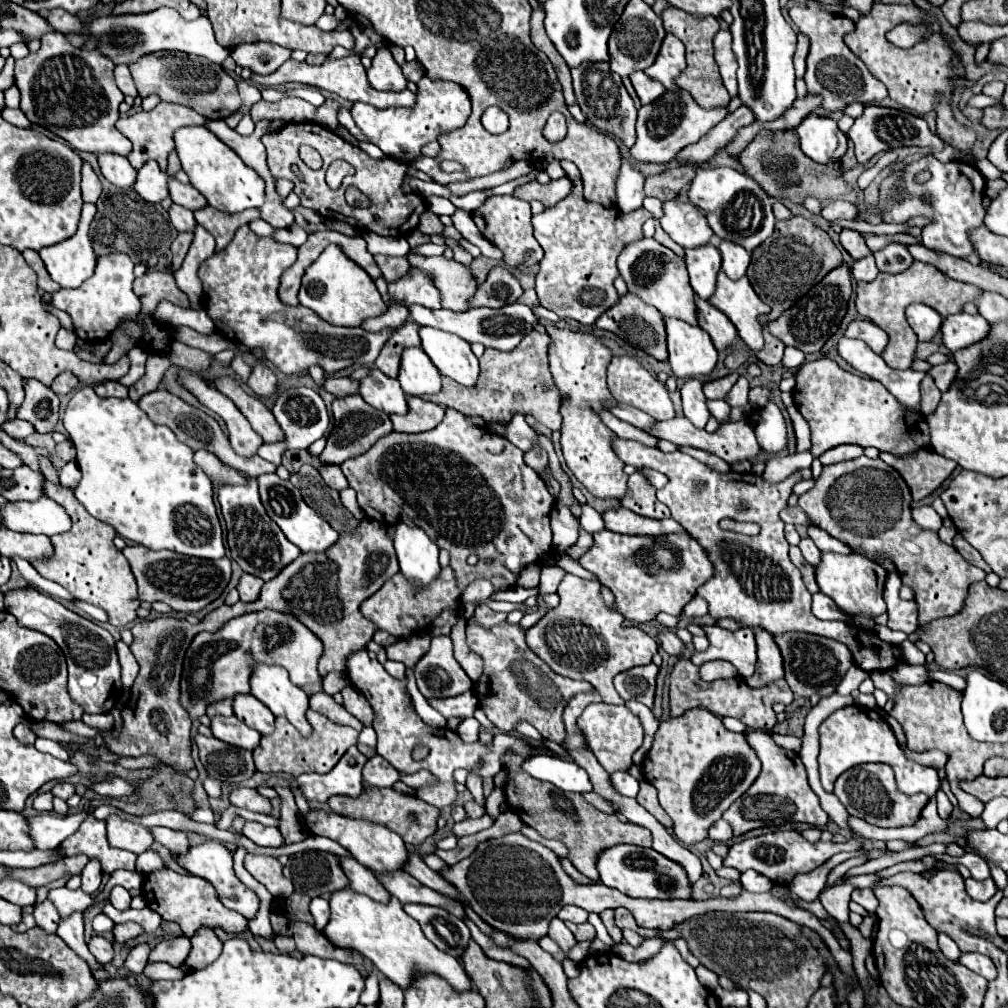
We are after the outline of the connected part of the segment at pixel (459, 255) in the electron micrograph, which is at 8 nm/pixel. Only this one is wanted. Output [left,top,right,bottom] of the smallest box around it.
[445,239,473,265]

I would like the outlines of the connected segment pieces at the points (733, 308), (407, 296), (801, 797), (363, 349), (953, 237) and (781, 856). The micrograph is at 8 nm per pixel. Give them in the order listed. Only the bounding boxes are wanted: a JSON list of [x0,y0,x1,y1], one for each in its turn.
[[709,271,769,351],[389,267,441,309],[723,731,829,837],[199,225,395,375],[877,155,985,257],[723,831,865,885]]

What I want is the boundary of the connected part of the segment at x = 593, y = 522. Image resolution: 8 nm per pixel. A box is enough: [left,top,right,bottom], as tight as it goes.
[579,503,605,533]

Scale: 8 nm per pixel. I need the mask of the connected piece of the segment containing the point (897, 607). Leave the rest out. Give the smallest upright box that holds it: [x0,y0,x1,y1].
[883,573,919,633]

